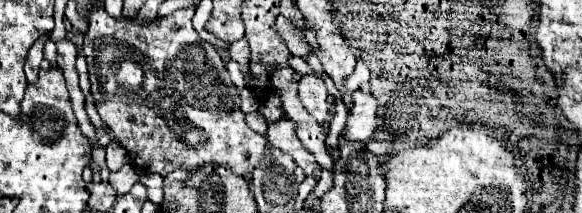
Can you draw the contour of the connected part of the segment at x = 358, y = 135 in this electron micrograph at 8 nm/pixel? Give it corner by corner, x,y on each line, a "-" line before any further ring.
354,92
352,100
354,104
346,120
344,138
350,142
358,142
358,140
366,142
372,136
372,130
376,128
378,102
374,100
374,96
368,96
362,92

